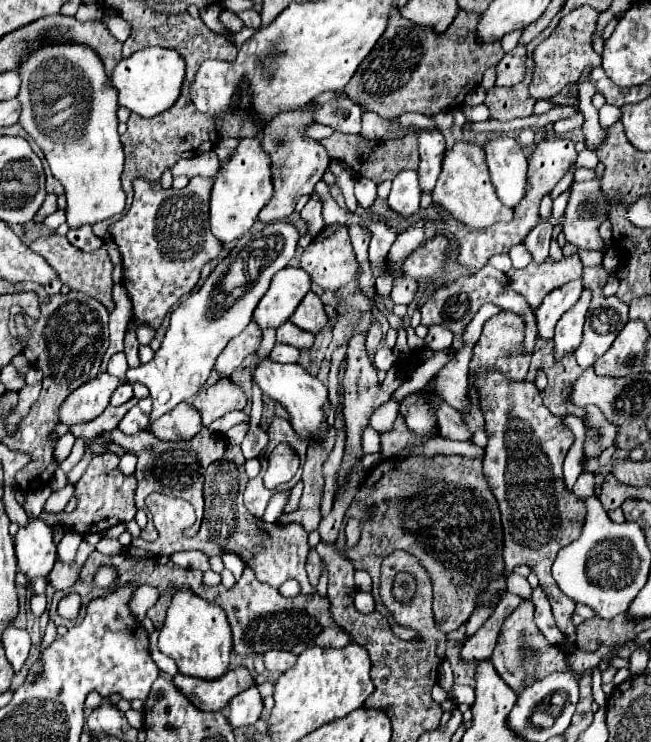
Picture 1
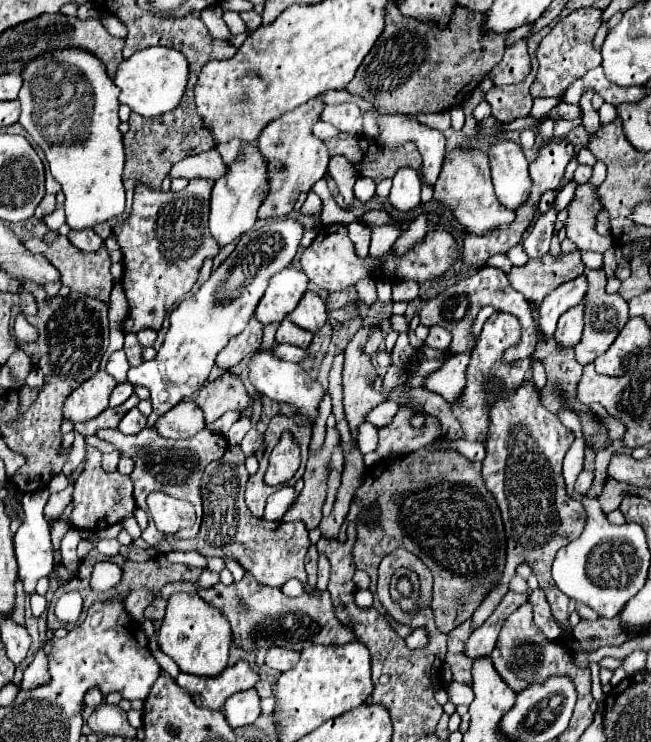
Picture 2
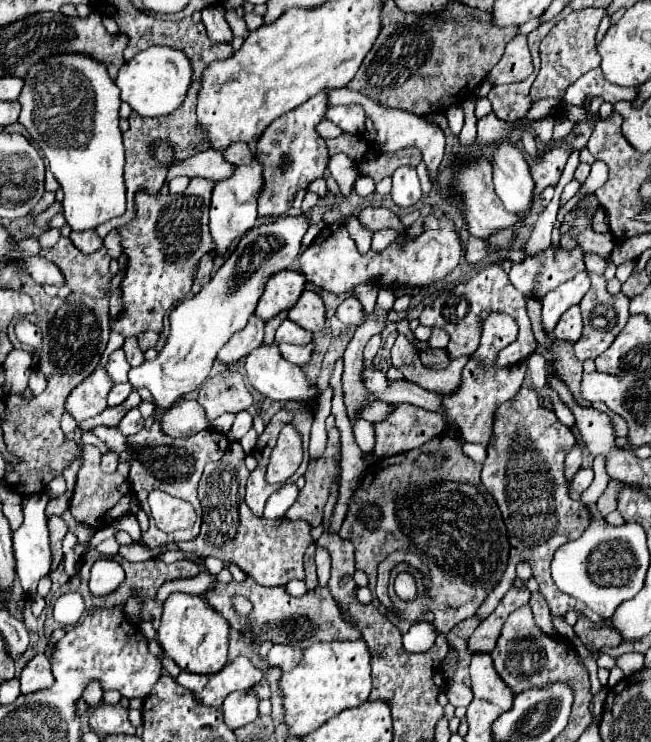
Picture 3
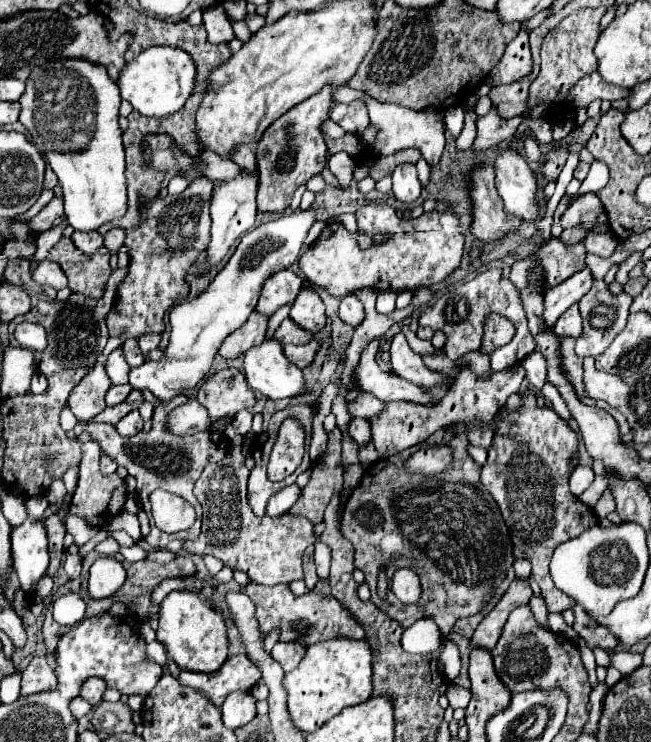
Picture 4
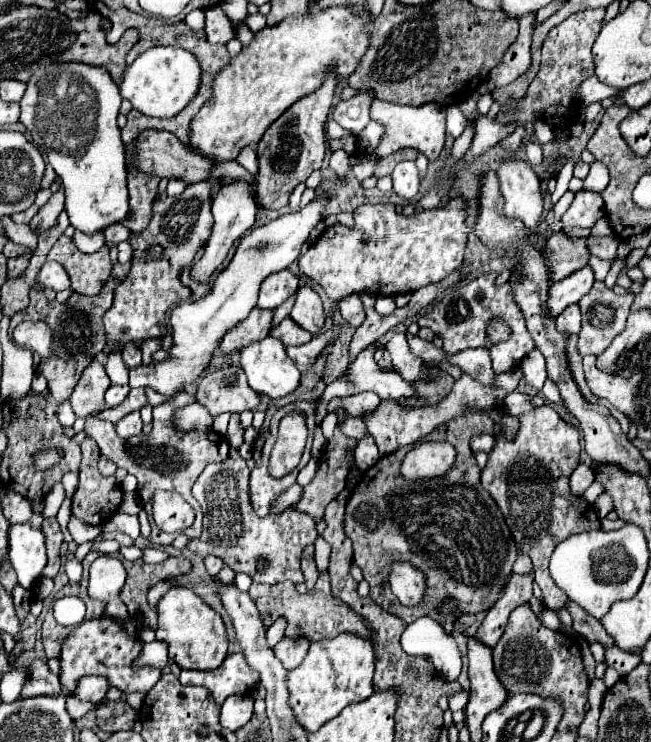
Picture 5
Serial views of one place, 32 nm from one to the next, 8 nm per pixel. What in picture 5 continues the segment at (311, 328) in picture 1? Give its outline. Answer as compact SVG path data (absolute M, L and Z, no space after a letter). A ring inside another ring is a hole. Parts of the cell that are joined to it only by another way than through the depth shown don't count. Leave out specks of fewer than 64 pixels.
M302 286L298 290L298 298L296 304L290 312L290 318L302 326L304 330L308 330L310 334L318 334L324 326L324 308L322 308L322 300L320 296L314 292L314 288L310 286Z

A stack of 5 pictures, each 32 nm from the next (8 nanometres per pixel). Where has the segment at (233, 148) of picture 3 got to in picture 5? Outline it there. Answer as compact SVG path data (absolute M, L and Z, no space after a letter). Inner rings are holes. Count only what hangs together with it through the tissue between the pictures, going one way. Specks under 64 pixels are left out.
M242 148L242 154L238 156L238 160L236 160L240 166L244 166L248 172L252 172L254 176L258 174L258 156L256 156L256 152L254 152L254 148Z

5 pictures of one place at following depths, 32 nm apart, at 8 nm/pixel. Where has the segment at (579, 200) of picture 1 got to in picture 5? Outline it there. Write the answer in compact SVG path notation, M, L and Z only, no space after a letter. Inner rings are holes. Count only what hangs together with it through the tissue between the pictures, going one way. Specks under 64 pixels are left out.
M613 235L604 237L590 236L588 238L588 250L598 256L600 260L614 262L619 241Z

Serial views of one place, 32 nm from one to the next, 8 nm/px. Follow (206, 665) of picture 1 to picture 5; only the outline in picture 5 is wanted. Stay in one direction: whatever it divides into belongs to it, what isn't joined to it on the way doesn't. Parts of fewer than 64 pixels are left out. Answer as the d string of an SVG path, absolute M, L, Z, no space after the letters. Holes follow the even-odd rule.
M172 586L158 602L158 628L156 638L168 642L170 658L188 670L212 670L222 664L228 650L226 628L222 616L212 610L194 590L186 586Z

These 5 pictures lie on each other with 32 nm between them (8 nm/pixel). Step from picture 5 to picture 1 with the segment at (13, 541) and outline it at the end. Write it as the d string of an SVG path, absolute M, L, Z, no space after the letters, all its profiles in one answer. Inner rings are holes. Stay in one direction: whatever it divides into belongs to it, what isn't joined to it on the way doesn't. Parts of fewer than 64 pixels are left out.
M50 486L26 494L24 510L28 514L28 524L22 526L14 536L18 568L30 582L38 576L48 576L56 562L52 528L40 516L48 496L50 496Z

